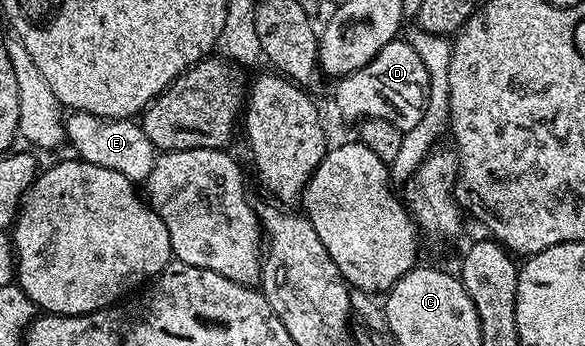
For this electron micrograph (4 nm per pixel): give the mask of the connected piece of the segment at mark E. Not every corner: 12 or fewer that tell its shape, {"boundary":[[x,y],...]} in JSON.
{"boundary":[[65,116],[85,163],[132,181],[152,173],[156,149],[133,118]]}

